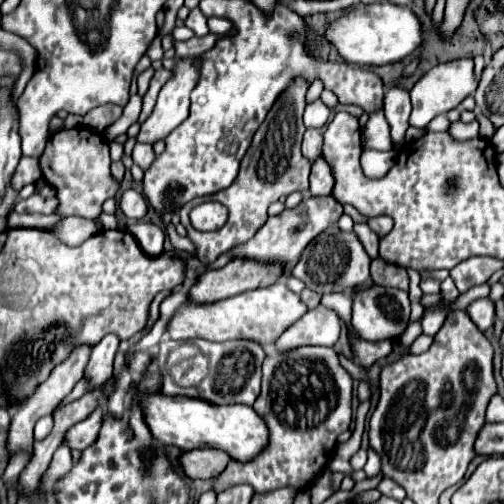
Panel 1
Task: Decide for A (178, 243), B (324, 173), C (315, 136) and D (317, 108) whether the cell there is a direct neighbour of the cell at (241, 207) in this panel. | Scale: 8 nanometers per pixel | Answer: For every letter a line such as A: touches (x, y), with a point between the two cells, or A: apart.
A: touches (192, 245)
B: touches (309, 177)
C: touches (301, 148)
D: touches (302, 117)

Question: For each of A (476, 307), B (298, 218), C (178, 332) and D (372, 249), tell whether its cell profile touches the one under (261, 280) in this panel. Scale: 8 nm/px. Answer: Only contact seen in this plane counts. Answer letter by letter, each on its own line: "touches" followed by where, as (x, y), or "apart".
A: apart
B: touches (245, 260)
C: touches (235, 295)
D: apart

